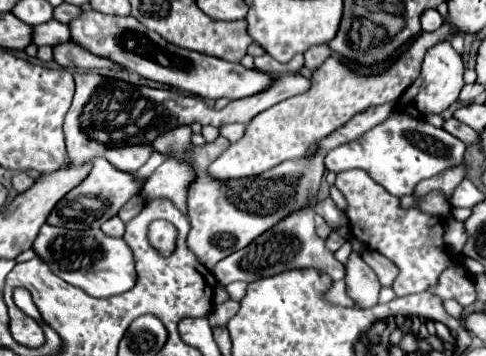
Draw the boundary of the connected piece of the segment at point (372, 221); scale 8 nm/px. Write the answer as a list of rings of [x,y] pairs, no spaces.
[[[361,169],[339,173],[335,187],[347,201],[351,235],[369,249],[389,257],[401,269],[399,277],[393,283],[393,291],[399,297],[427,291],[433,287],[433,283],[437,283],[439,275],[453,265],[443,243],[443,231],[431,231],[441,221],[439,217],[425,215],[419,209],[401,209],[399,199],[389,195]]]

